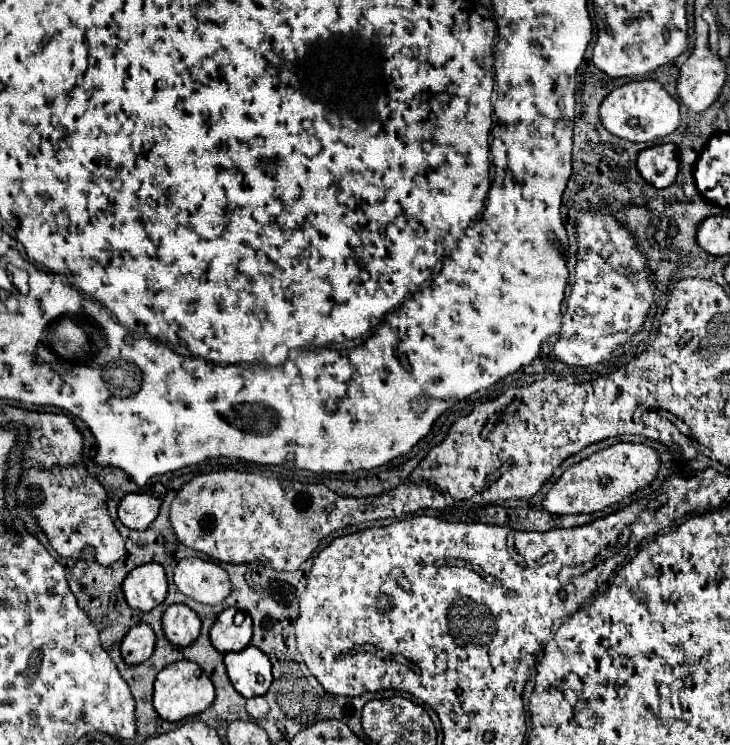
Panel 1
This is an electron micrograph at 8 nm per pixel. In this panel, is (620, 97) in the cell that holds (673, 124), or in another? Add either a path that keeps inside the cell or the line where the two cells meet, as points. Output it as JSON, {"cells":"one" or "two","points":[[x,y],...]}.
{"cells":"one","points":[[646,109]]}

